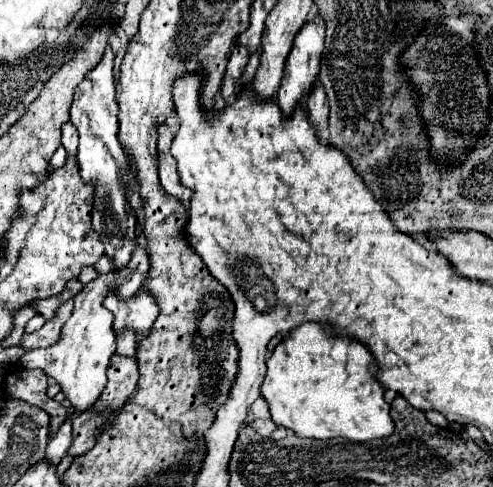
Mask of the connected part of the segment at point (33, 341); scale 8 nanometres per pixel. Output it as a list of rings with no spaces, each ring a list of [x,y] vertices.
[[[69,301],[67,305],[61,305],[61,307],[55,311],[55,315],[53,315],[49,321],[45,321],[45,325],[43,325],[41,329],[23,335],[21,347],[25,347],[25,349],[51,347],[51,345],[59,339],[61,329],[63,329],[63,323],[67,323],[67,319],[71,317],[71,309],[73,309],[71,301]]]

